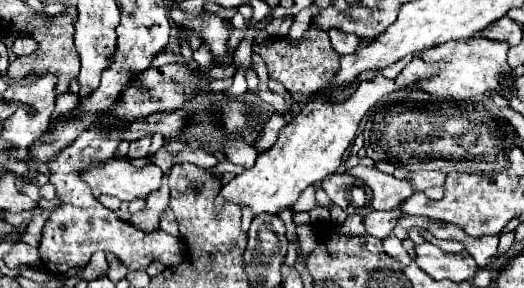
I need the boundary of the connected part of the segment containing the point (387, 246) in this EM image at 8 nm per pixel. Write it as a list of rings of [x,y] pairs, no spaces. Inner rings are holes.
[[[390,234],[386,240],[382,240],[382,244],[384,244],[384,250],[386,250],[386,254],[388,256],[392,256],[392,258],[396,258],[396,260],[400,260],[404,266],[408,266],[410,264],[410,256],[408,256],[408,252],[404,250],[404,246],[402,246],[402,242],[394,236],[394,234]]]

